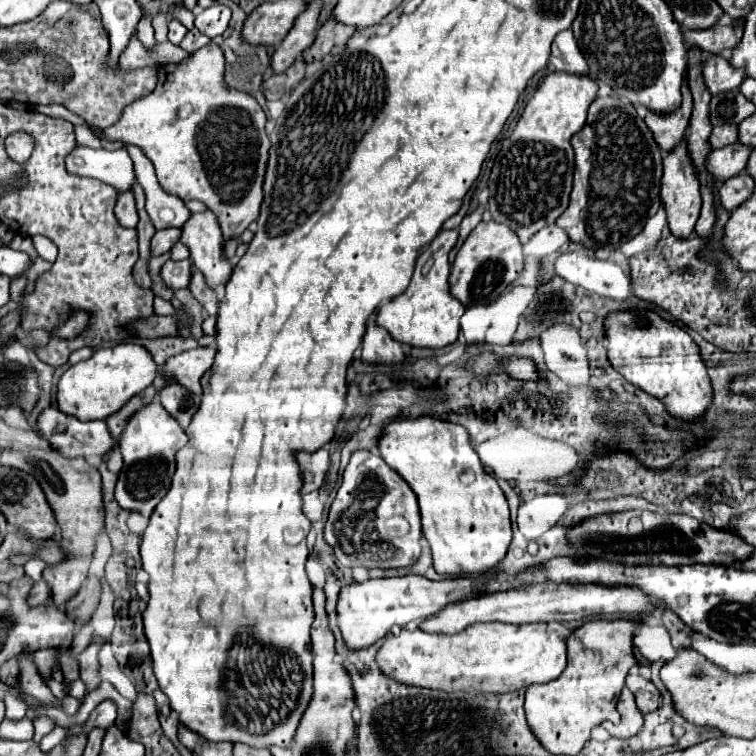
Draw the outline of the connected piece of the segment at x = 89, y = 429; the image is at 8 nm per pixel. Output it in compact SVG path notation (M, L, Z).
M56 407L44 409L38 415L36 427L64 457L102 457L114 447L114 439L104 421L78 421Z

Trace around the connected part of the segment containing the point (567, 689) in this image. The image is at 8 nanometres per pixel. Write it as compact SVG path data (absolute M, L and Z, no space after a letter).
M588 621L586 625L582 625L580 629L576 629L570 637L568 637L568 665L566 671L562 671L562 675L558 679L554 679L554 683L542 683L542 685L534 685L526 689L526 721L532 729L532 733L536 735L536 739L542 743L542 747L546 747L546 751L554 753L554 755L578 755L582 751L582 747L586 745L586 741L590 739L590 731L604 723L604 721L612 721L618 723L618 711L616 711L616 703L618 703L618 695L624 687L626 675L630 671L632 665L636 665L636 657L632 653L632 633L634 627L638 627L632 621Z

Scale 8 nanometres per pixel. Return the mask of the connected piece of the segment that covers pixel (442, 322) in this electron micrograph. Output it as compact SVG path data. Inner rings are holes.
M458 229L440 231L430 245L426 247L426 251L418 257L408 289L398 299L394 299L394 301L390 301L378 309L376 325L384 327L394 341L410 345L410 347L442 349L442 347L446 347L458 339L460 317L464 315L466 309L462 307L462 303L456 297L452 297L450 283L448 283L448 277L450 277L448 255L456 245L458 236ZM424 265L432 265L428 275L422 275Z

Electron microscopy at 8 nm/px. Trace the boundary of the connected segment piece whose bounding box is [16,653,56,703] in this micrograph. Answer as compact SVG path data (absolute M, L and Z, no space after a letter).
M24 653L18 659L20 663L20 689L38 697L40 701L46 701L46 703L53 703L56 701L56 697L50 693L48 687L44 687L44 681L40 679L34 663L32 663L32 655L34 653Z

